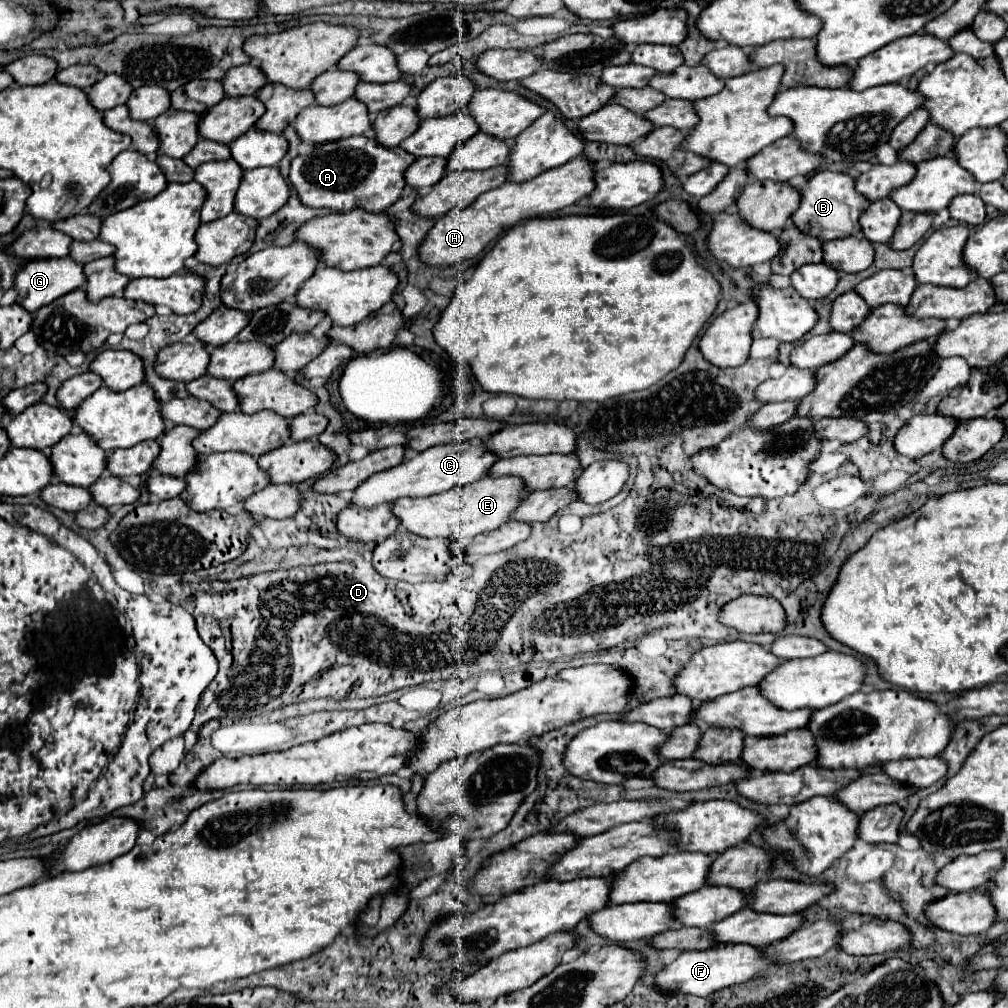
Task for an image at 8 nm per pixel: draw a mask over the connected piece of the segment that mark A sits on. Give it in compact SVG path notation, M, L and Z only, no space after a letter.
M348 137L318 145L312 155L298 155L290 165L290 181L308 207L324 207L346 213L354 207L386 211L402 197L404 171L416 161L402 147L384 147L374 137Z

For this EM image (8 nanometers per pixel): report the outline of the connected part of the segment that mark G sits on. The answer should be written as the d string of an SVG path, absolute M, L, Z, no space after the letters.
M52 257L52 259L46 259L46 261L26 261L20 271L16 273L16 281L14 281L14 287L18 289L18 299L16 303L20 303L26 311L30 311L32 315L44 307L44 305L50 305L54 299L74 291L74 289L80 289L82 285L86 285L86 277L82 277L82 265L84 263L78 263L74 261L72 257Z

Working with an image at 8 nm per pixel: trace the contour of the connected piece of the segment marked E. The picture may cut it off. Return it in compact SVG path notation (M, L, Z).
M484 477L470 485L450 489L430 497L402 497L394 503L394 515L400 519L402 527L410 533L422 537L446 537L452 541L472 539L478 533L488 533L502 527L518 509L518 501L526 497L528 489L522 489L522 481L518 477Z

